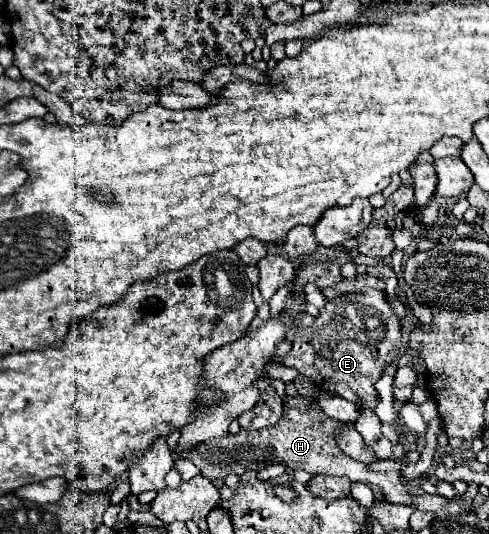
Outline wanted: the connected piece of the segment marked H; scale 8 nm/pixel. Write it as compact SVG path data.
M288 397L284 403L286 403L284 417L276 425L252 431L240 429L238 435L228 433L220 439L204 441L204 443L200 443L200 447L192 447L192 451L186 451L184 459L192 461L202 471L202 475L208 477L210 481L226 479L226 475L230 475L230 473L244 475L244 471L262 471L268 465L286 463L286 469L290 469L290 471L304 469L312 475L316 475L316 473L344 475L350 481L378 485L390 503L412 505L420 511L434 511L438 515L454 515L454 513L464 513L470 509L470 507L460 507L454 501L446 501L440 495L426 495L418 487L402 485L400 471L402 471L404 463L414 463L420 459L418 451L406 451L402 459L379 460L374 462L374 465L360 463L348 455L344 455L344 451L340 451L340 447L336 443L336 429L342 427L344 423L328 419L328 415L324 415L324 411L320 411L320 407L312 399Z

